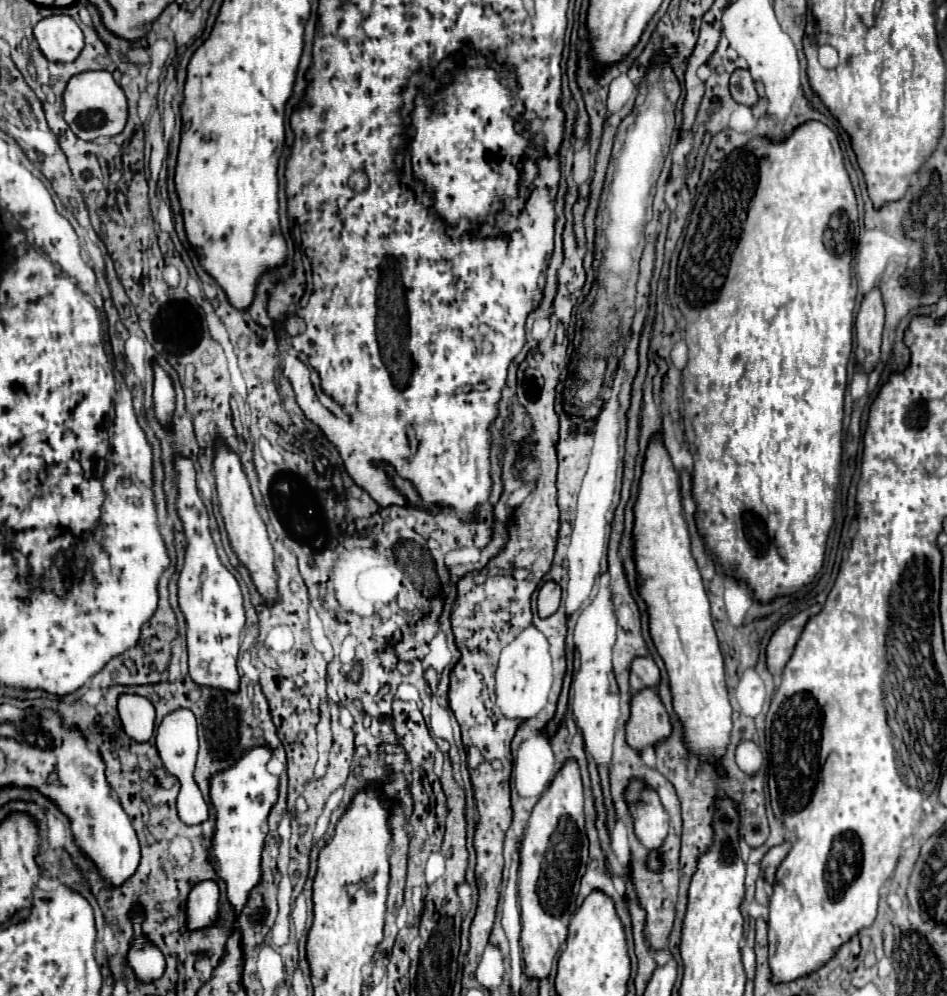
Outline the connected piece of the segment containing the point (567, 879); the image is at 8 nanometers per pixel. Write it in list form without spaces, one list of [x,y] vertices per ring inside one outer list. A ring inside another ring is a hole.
[[[567,762],[551,782],[547,794],[535,804],[521,842],[519,898],[521,898],[521,948],[525,976],[549,978],[551,964],[569,934],[569,920],[577,912],[579,884],[587,868],[589,840],[583,816],[583,786],[577,762]]]

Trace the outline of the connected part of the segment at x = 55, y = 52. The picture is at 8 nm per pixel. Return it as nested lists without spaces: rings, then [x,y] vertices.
[[[53,14],[43,18],[33,28],[33,32],[41,52],[51,62],[73,62],[85,46],[83,30],[67,14]]]

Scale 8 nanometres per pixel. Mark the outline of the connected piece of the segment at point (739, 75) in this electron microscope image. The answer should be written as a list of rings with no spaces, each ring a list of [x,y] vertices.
[[[735,70],[731,74],[731,96],[745,106],[753,106],[757,102],[757,90],[753,84],[753,78],[749,74],[749,70]]]

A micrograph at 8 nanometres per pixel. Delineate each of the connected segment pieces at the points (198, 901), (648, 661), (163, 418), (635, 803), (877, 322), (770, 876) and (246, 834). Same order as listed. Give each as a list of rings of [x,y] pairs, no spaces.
[[[211,880],[199,882],[187,900],[187,926],[189,930],[199,930],[215,922],[219,902],[219,886]]]
[[[641,656],[641,658],[633,660],[633,664],[631,664],[631,694],[635,694],[635,690],[643,690],[643,686],[651,686],[653,690],[657,690],[659,682],[661,682],[661,674],[651,656]]]
[[[163,368],[155,370],[155,390],[153,390],[153,400],[155,400],[155,414],[161,424],[169,424],[175,408],[175,388],[173,380]]]
[[[631,782],[627,788],[627,804],[635,820],[635,834],[651,850],[649,868],[657,870],[661,866],[657,848],[669,830],[669,814],[663,808],[655,790],[649,790],[641,782]]]
[[[873,288],[869,294],[865,294],[855,320],[857,362],[863,366],[865,372],[871,372],[879,360],[883,316],[885,310],[883,310],[881,292],[879,288]]]
[[[783,842],[779,846],[773,846],[761,860],[761,872],[763,872],[763,878],[773,884],[775,882],[775,874],[777,874],[777,868],[781,866],[783,858],[789,854],[791,850],[791,844],[789,842]]]
[[[257,746],[247,750],[247,754],[243,754],[235,766],[217,772],[211,778],[211,804],[217,812],[217,822],[209,846],[209,862],[219,878],[227,882],[235,916],[241,914],[251,896],[251,890],[261,880],[261,852],[265,842],[263,826],[267,824],[267,816],[279,798],[279,778],[267,770],[267,762],[271,758],[271,748]]]

